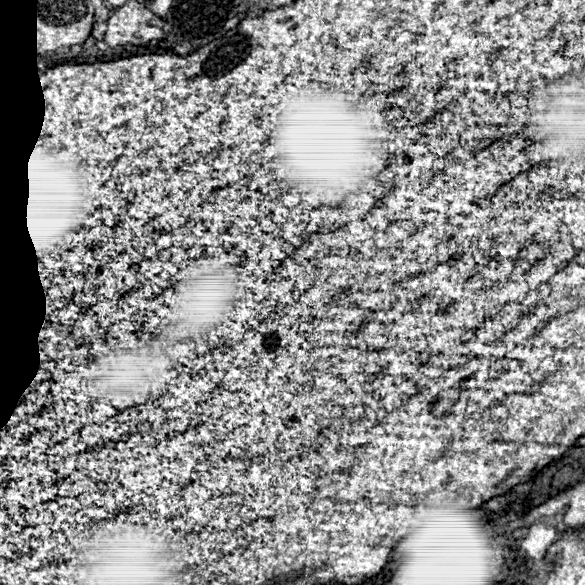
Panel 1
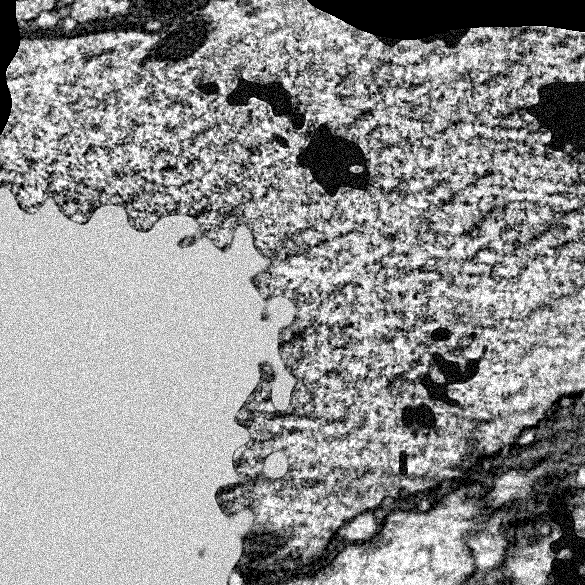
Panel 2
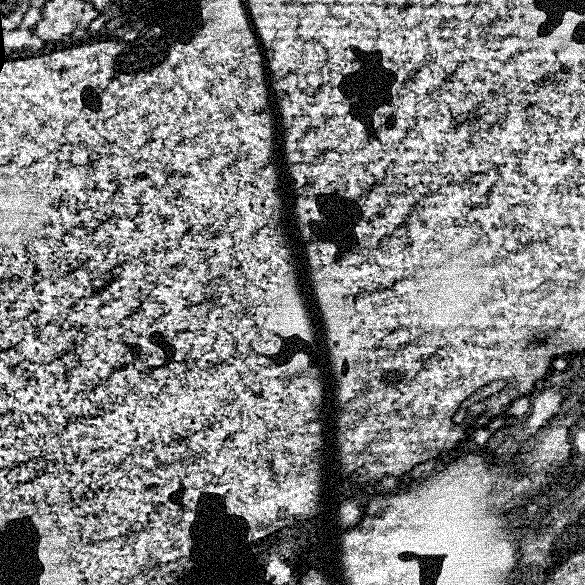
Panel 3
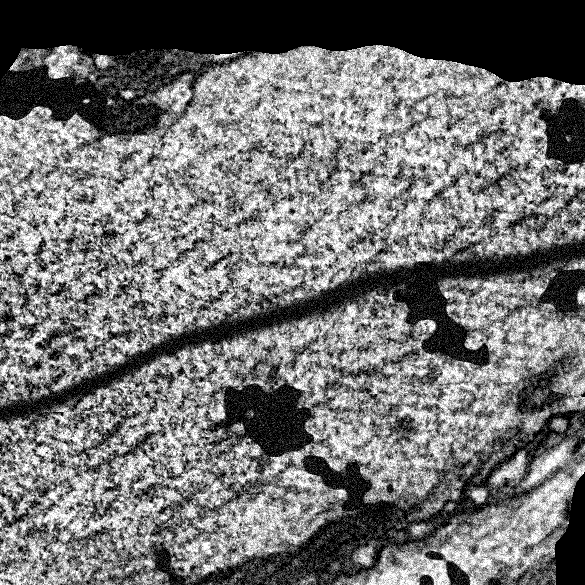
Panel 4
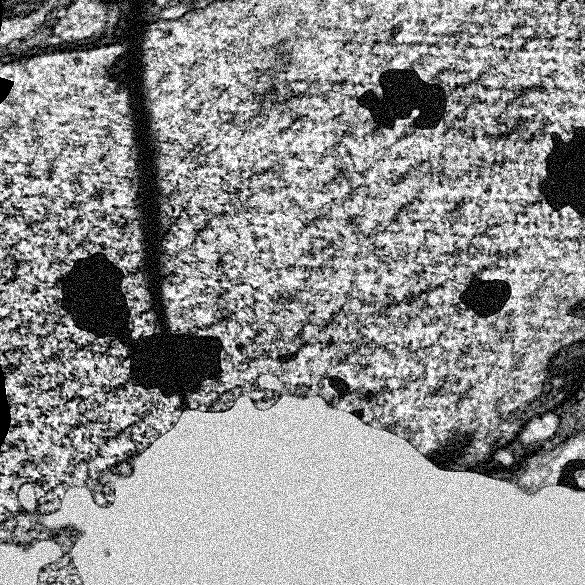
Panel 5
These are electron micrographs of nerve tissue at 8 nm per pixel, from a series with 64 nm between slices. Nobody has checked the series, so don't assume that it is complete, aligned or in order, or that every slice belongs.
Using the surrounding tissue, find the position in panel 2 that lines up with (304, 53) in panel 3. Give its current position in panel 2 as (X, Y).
(354, 63)

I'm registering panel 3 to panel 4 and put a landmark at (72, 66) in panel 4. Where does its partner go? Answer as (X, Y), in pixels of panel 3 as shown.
(71, 18)

